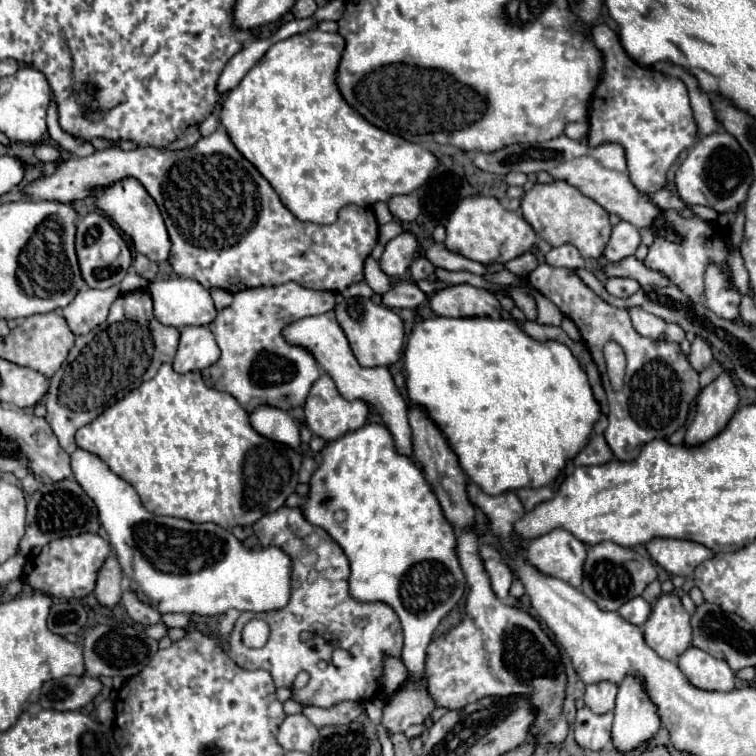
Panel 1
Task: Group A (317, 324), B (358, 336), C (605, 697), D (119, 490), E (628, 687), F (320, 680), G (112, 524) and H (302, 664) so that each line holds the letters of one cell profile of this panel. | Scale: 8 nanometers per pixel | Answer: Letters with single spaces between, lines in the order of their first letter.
A
B
C
D G
E
F H

